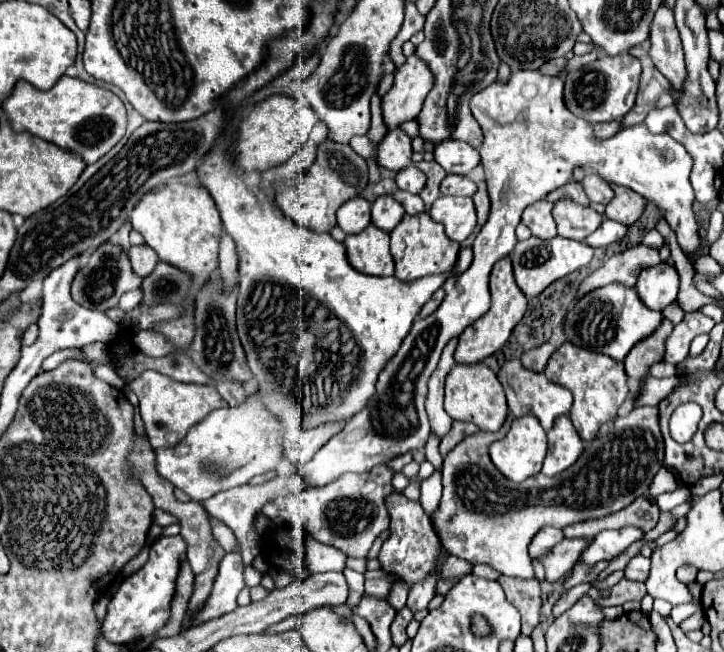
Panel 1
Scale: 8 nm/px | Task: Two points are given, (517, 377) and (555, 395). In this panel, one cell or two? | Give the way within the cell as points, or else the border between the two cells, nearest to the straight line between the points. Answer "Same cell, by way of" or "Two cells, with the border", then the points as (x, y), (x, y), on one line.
Same cell, by way of (544, 394)

